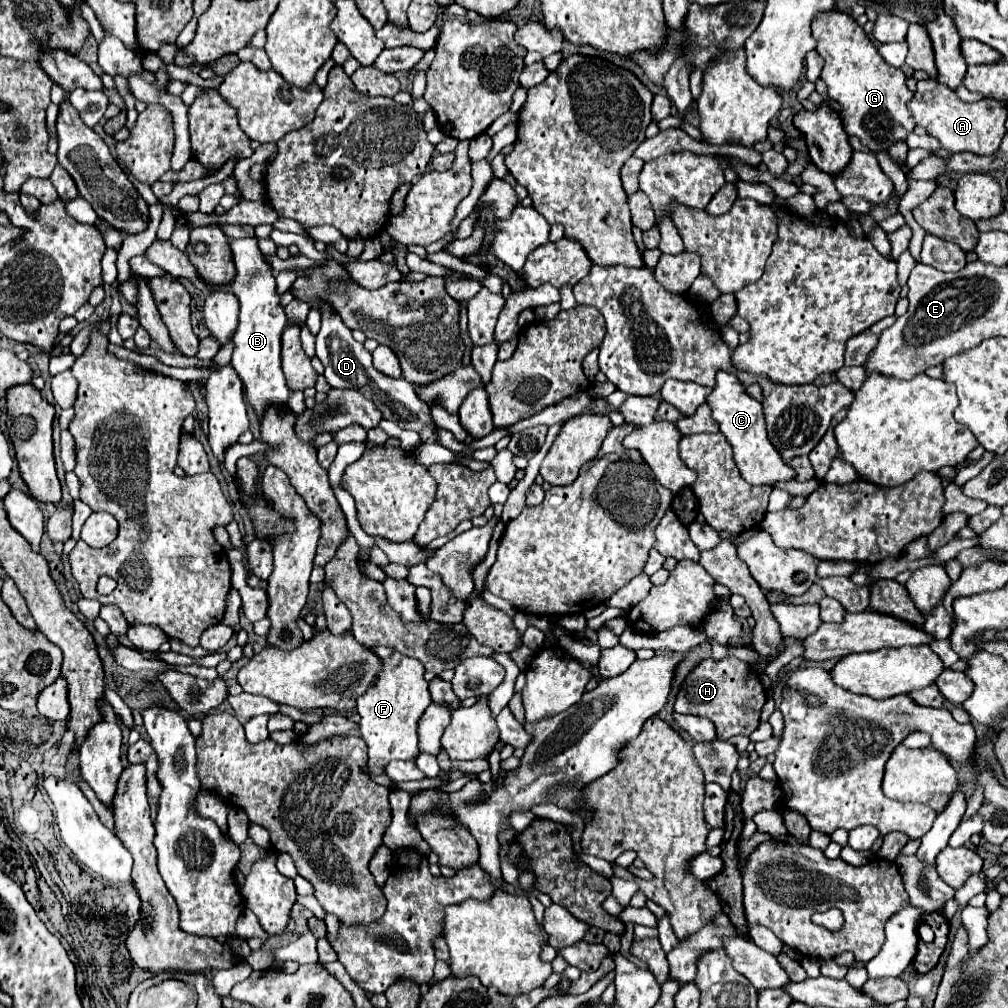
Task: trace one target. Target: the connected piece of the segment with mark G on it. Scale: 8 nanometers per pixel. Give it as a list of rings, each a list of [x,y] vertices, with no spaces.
[[[833,8],[831,12],[823,12],[813,20],[813,36],[817,40],[817,52],[823,56],[825,66],[821,72],[821,80],[829,88],[829,96],[837,100],[843,108],[843,126],[847,134],[857,136],[871,152],[887,150],[887,146],[895,140],[905,140],[907,134],[915,128],[911,112],[907,110],[907,102],[913,98],[913,92],[907,88],[907,78],[901,70],[891,68],[883,56],[879,56],[877,46],[869,40],[865,30],[855,22],[853,16],[839,12]]]

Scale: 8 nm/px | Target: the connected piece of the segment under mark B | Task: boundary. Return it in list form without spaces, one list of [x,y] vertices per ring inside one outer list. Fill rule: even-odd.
[[[231,238],[229,240],[233,260],[237,266],[237,276],[231,284],[231,292],[239,298],[239,328],[233,336],[233,358],[231,366],[237,370],[243,380],[243,388],[247,390],[247,398],[255,412],[261,416],[263,410],[271,404],[285,406],[289,398],[289,390],[285,384],[285,376],[281,372],[279,356],[281,356],[281,334],[285,330],[287,318],[281,306],[281,296],[275,286],[275,276],[271,274],[271,264],[265,260],[263,252],[257,246],[257,238]]]

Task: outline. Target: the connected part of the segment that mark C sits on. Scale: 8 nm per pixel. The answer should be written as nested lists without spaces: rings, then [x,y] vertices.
[[[719,370],[713,392],[707,396],[713,418],[719,422],[721,432],[727,436],[727,442],[733,448],[733,460],[741,470],[741,476],[749,484],[775,484],[779,480],[791,480],[795,472],[785,464],[775,446],[767,438],[767,422],[763,416],[761,402],[747,394],[747,388],[737,380],[735,374]]]

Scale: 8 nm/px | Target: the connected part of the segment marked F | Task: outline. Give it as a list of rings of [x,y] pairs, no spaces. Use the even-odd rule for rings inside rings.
[[[393,652],[393,656],[383,662],[383,670],[377,676],[377,684],[373,688],[369,688],[363,696],[357,698],[357,712],[361,716],[361,722],[359,722],[361,738],[369,746],[369,764],[367,764],[367,768],[373,776],[383,774],[383,768],[391,760],[415,760],[419,756],[417,726],[419,726],[419,718],[423,716],[427,706],[431,704],[431,694],[427,690],[427,682],[423,678],[423,672],[425,672],[425,668],[419,660],[409,658],[405,654],[399,654],[399,652]]]

